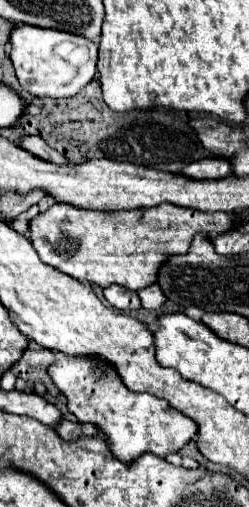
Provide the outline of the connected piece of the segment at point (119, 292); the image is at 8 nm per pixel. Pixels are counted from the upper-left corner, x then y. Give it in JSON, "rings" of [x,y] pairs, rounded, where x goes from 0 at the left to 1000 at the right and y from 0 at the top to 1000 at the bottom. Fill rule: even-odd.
{"rings":[[[434,564],[418,572],[426,592],[442,596],[442,604],[474,607],[474,611],[554,611],[562,607],[562,588],[546,576],[522,576],[506,568],[474,568],[474,564]]]}

